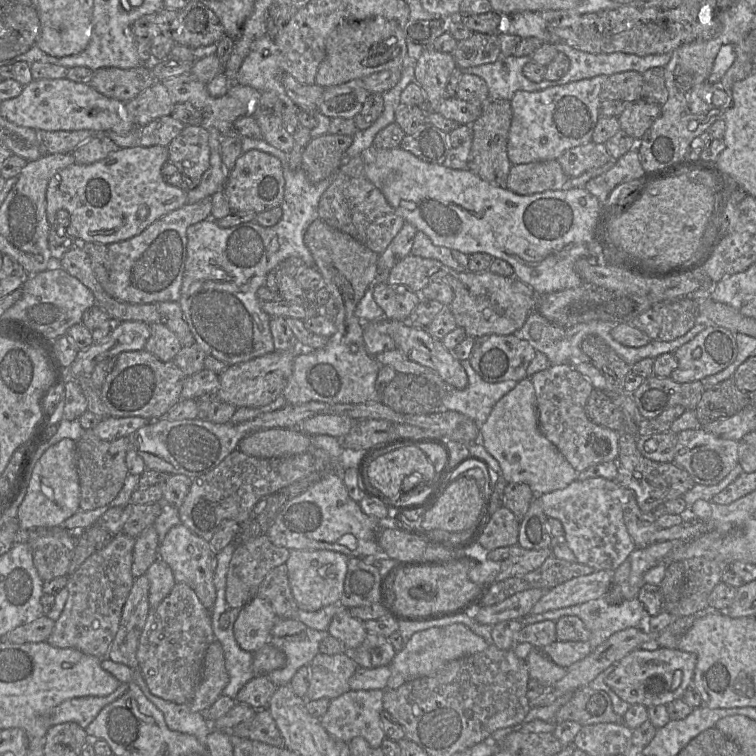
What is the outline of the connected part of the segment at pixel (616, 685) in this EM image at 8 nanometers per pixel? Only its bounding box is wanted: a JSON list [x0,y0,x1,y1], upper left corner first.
[606,647,697,707]

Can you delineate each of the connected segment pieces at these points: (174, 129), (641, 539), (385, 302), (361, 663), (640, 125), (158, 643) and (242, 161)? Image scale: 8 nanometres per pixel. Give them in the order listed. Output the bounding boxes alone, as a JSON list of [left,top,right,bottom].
[[140,115,185,147],[624,489,660,548],[373,283,421,321],[348,632,397,668],[618,98,661,142],[136,583,214,704],[224,149,285,213]]

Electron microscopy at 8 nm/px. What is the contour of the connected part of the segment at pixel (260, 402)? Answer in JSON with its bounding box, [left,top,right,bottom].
[214,350,296,408]

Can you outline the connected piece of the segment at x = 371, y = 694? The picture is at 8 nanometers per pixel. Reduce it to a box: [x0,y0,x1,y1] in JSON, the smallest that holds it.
[320,690,386,749]

